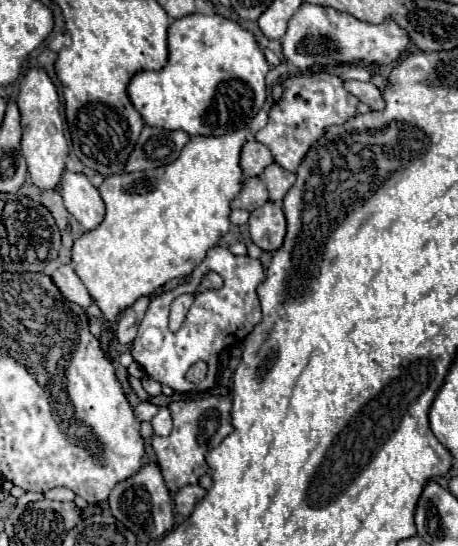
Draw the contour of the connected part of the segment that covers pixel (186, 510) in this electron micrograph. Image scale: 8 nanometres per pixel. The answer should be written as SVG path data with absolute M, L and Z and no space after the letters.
M183 486L183 488L175 494L175 498L173 498L175 510L177 510L183 518L187 518L187 516L191 514L195 502L199 502L203 496L205 496L205 490L203 490L201 486Z

